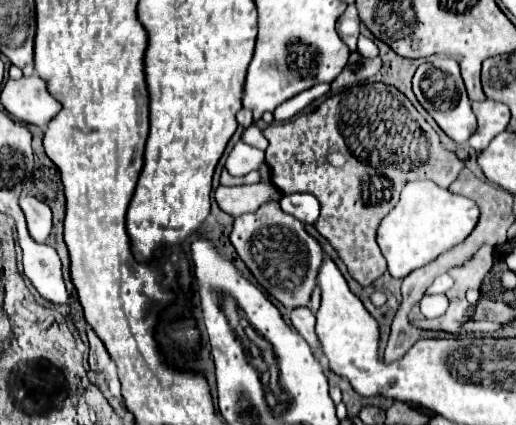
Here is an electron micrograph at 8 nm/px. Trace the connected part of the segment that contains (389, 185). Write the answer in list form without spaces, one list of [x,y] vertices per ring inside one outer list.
[[[362,84],[362,86],[354,86],[354,88],[350,88],[350,90],[344,90],[344,92],[340,92],[340,94],[334,94],[334,96],[330,96],[330,98],[326,98],[326,100],[320,104],[318,110],[314,110],[314,112],[310,112],[310,114],[300,114],[300,116],[288,120],[288,122],[274,122],[274,124],[266,126],[266,128],[262,130],[262,134],[264,134],[266,140],[270,142],[270,144],[268,144],[268,150],[266,150],[266,164],[268,164],[270,170],[272,170],[272,182],[274,182],[274,186],[276,186],[278,190],[282,190],[284,194],[310,192],[310,194],[314,194],[314,196],[320,200],[320,206],[322,206],[322,220],[316,220],[314,226],[316,226],[316,230],[334,246],[334,250],[338,252],[340,260],[346,264],[350,276],[352,276],[360,286],[370,286],[370,284],[372,284],[376,278],[380,278],[380,276],[384,274],[384,270],[386,270],[386,260],[384,260],[384,256],[382,256],[382,252],[380,252],[380,248],[378,248],[378,244],[376,244],[376,230],[378,230],[382,218],[396,206],[398,196],[400,196],[400,190],[404,188],[404,184],[410,182],[410,180],[428,178],[428,180],[436,182],[438,186],[448,188],[448,186],[456,180],[456,176],[460,174],[460,170],[464,168],[464,162],[462,162],[454,152],[442,148],[442,144],[440,144],[440,140],[438,140],[438,134],[436,134],[434,128],[424,120],[424,116],[412,106],[412,102],[410,102],[402,92],[398,92],[396,88],[386,86],[386,84]]]

